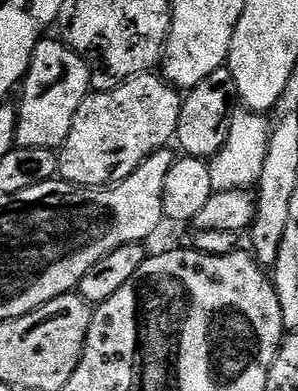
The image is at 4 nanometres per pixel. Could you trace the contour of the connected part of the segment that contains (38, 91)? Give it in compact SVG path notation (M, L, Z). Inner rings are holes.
M52 36L45 37L34 48L34 56L30 60L28 73L24 75L22 85L19 87L18 109L18 132L16 133L16 145L26 148L46 148L47 150L59 151L63 146L66 136L70 136L70 124L74 124L74 112L82 104L82 100L90 93L88 85L92 82L92 74L88 71L85 59L77 54L71 46L63 41L55 42Z

